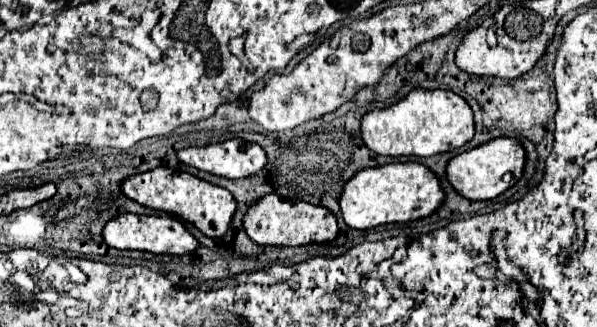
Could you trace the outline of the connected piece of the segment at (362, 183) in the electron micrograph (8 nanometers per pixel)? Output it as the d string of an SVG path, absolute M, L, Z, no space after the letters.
M393 162L367 170L359 170L339 196L343 220L349 228L365 230L389 222L409 222L429 216L443 202L443 190L435 174L419 162Z

